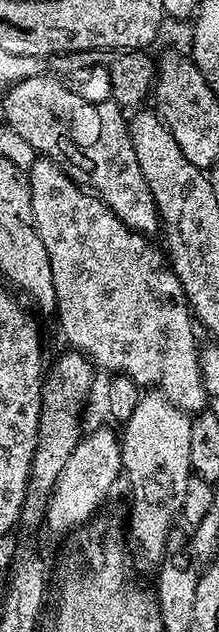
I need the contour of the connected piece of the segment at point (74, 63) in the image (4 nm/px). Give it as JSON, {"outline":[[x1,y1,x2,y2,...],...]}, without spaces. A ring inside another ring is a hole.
{"outline":[[107,49,105,51,73,51,62,53,54,59,54,73,68,85,82,88,85,85,93,87,104,75,111,86,112,99,120,107,138,107,145,96,150,95,154,85,157,64,144,49]]}

